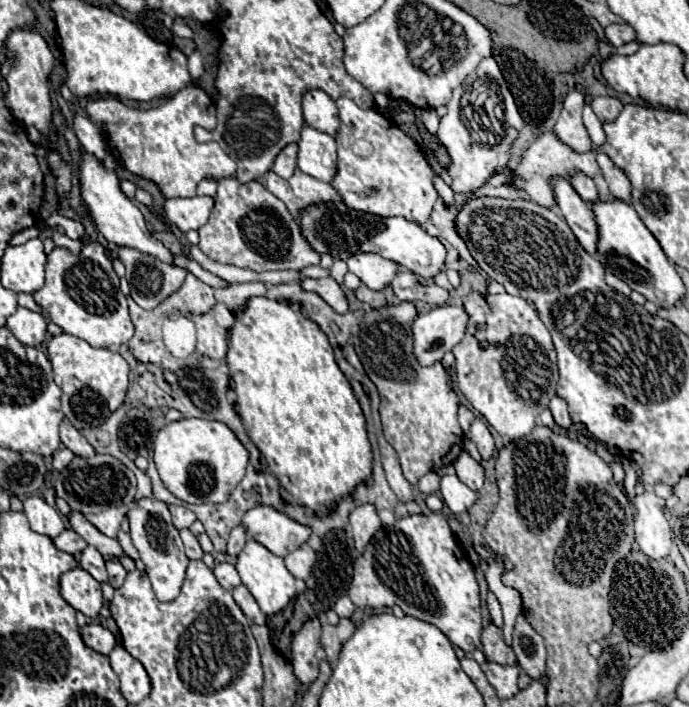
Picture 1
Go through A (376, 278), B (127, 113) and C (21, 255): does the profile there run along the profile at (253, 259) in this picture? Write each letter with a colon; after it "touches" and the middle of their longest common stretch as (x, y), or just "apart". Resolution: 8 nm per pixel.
A: apart
B: touches (225, 178)
C: apart

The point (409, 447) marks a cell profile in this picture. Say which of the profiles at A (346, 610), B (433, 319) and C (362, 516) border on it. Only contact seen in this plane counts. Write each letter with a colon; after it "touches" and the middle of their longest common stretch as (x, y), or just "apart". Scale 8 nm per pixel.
A: apart
B: touches (412, 346)
C: apart

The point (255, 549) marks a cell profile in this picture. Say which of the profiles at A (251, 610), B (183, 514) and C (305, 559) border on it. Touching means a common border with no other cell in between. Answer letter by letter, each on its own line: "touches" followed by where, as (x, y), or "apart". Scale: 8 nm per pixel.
A: touches (254, 599)
B: apart
C: touches (288, 569)

